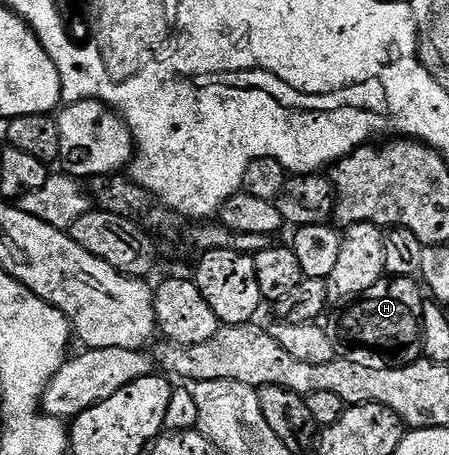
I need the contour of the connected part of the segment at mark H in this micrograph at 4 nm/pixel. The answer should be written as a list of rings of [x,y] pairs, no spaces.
[[[385,277],[370,285],[366,293],[351,300],[343,308],[345,311],[341,313],[340,320],[336,323],[337,329],[340,330],[339,342],[353,343],[356,347],[377,351],[378,354],[388,358],[385,360],[396,365],[421,358],[420,338],[426,295],[421,284],[419,282],[416,284],[416,281],[412,277]]]

